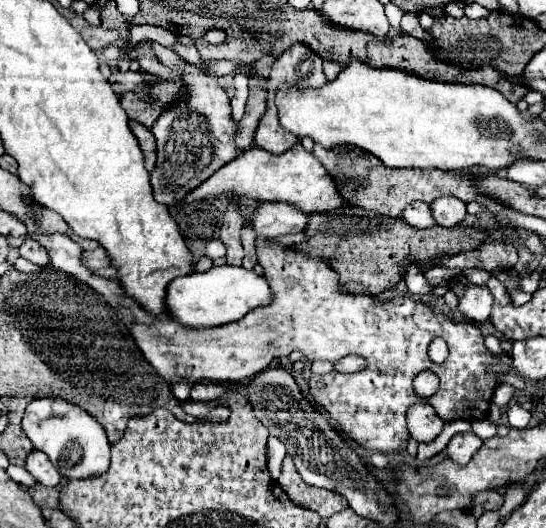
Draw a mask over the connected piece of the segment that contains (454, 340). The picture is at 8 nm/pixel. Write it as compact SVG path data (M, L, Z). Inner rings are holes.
M258 237L258 261L264 267L264 277L274 293L272 301L264 307L256 307L240 321L226 323L222 327L212 327L210 331L182 331L182 327L174 327L168 317L162 315L158 323L152 327L146 325L130 325L132 335L144 353L146 361L154 365L154 369L172 383L178 377L188 377L192 383L200 379L210 381L242 381L246 377L254 377L256 373L264 371L274 357L286 357L292 351L302 351L308 361L338 361L344 355L358 353L364 355L368 365L360 373L344 375L344 373L329 373L327 375L312 374L309 379L310 395L316 409L320 409L338 431L356 441L364 449L374 451L402 451L406 449L406 443L410 439L408 427L406 427L406 411L418 403L418 397L412 391L412 379L424 371L430 369L440 377L440 391L430 397L430 405L436 409L438 417L444 421L452 419L484 419L488 415L490 399L496 389L494 377L488 377L486 371L508 371L508 365L496 363L494 355L486 349L484 337L478 327L466 325L466 323L454 323L452 317L434 307L428 307L420 303L414 297L396 297L388 301L378 301L376 297L366 295L344 295L340 291L338 275L332 267L328 267L324 261L312 259L308 255L296 253L290 247L274 245L268 239ZM434 337L442 337L448 347L450 355L442 365L434 365L428 357L428 345Z

